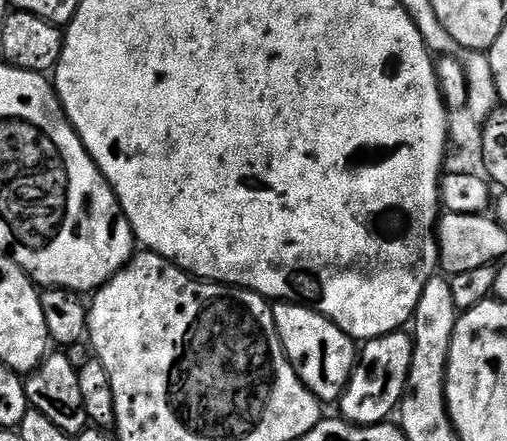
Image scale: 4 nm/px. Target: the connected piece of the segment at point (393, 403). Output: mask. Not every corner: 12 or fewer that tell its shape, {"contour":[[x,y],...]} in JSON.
{"contour":[[407,331],[362,346],[342,420],[381,425],[407,390],[414,340]]}

